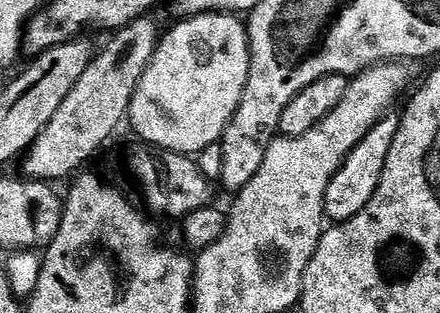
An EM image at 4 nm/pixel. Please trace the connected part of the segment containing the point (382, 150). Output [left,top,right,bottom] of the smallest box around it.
[324,114,399,222]

